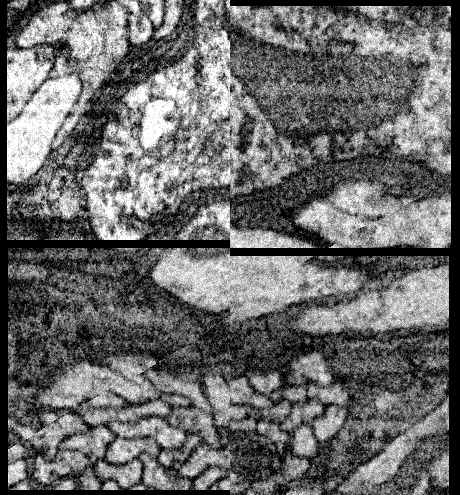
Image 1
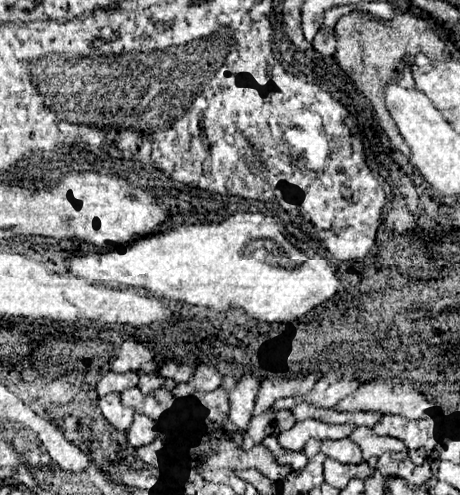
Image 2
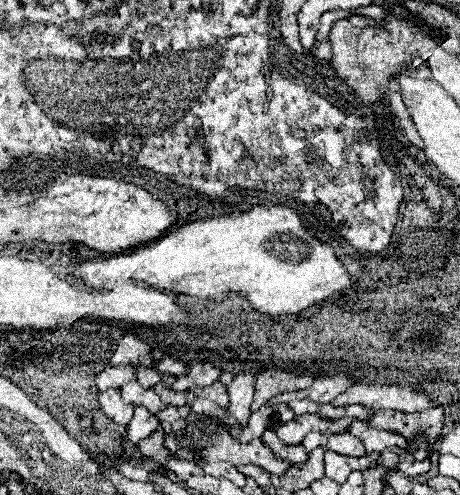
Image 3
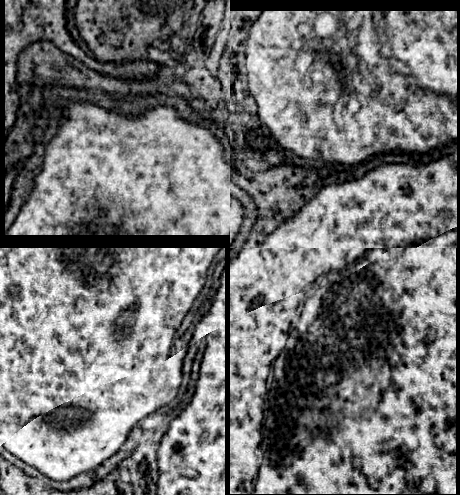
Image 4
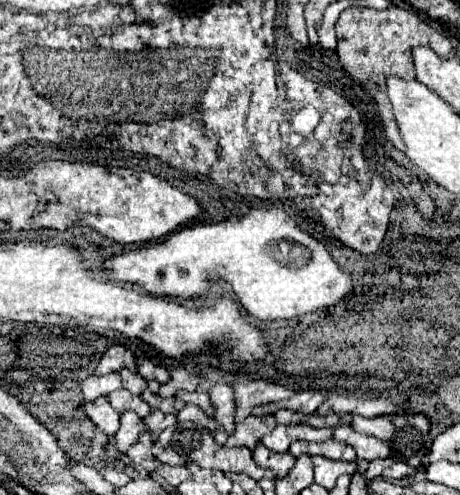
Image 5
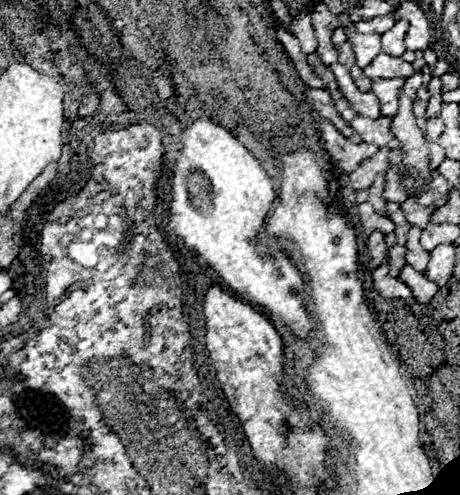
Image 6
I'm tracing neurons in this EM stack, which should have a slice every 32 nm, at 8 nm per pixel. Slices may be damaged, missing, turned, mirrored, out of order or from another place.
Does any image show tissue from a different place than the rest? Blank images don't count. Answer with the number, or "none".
4

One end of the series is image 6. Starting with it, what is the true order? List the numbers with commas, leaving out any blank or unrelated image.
6, 5, 3, 2, 1

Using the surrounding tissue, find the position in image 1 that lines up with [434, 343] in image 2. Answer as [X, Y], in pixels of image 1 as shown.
[50, 332]

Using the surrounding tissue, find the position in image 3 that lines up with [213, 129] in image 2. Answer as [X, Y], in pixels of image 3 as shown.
[211, 135]

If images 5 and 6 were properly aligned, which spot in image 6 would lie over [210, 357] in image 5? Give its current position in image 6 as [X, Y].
[333, 205]

